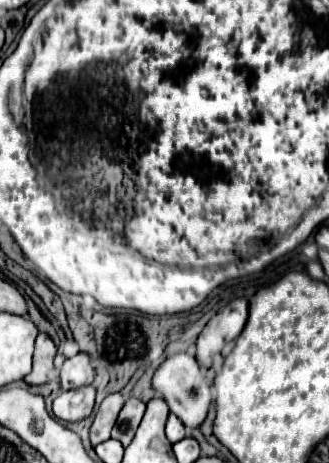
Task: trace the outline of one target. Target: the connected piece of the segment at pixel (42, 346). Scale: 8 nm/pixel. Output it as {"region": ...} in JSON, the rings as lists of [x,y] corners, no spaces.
{"region":[[[39,333],[37,343],[35,343],[33,371],[31,371],[31,375],[25,377],[27,385],[45,385],[45,383],[49,383],[49,373],[55,369],[55,365],[53,365],[55,353],[57,353],[57,347],[51,341],[51,337],[47,337],[45,333]]]}

